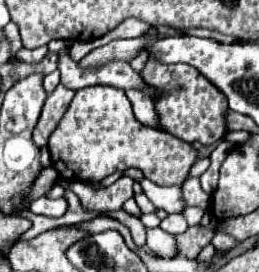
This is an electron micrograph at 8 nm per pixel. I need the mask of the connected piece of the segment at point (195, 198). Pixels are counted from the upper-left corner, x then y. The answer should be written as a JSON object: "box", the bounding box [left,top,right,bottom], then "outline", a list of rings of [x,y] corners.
{"box":[181,180,211,212],"outline":[[[199,180],[185,182],[181,188],[183,188],[183,200],[185,200],[187,206],[197,206],[197,208],[209,212],[209,208],[211,208],[211,196],[201,190]]]}

